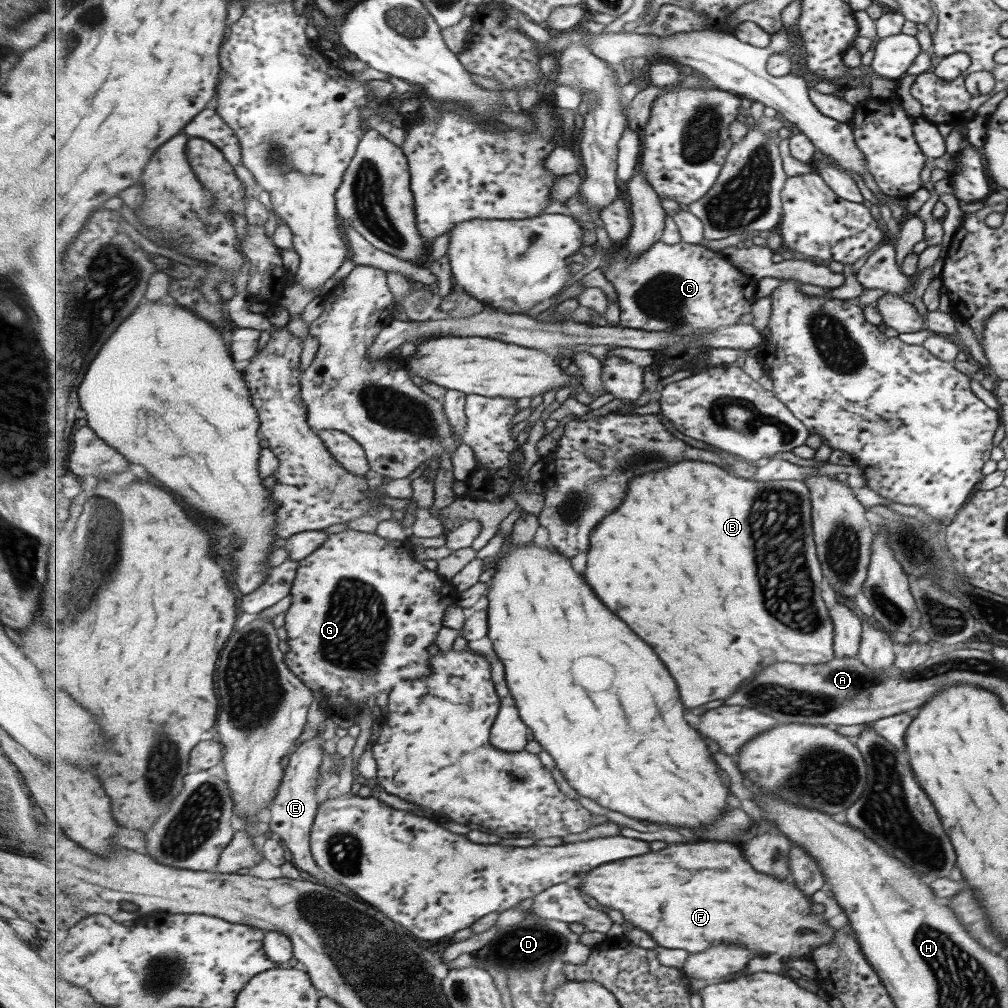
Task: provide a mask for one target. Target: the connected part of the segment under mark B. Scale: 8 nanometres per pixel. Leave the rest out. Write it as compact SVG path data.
M683 460L679 463L673 463L675 466L669 468L656 470L653 474L645 474L645 476L635 476L630 482L627 500L625 504L619 507L617 512L613 512L608 517L605 517L601 521L601 526L597 526L595 534L592 534L593 544L591 544L591 552L589 554L589 564L587 564L587 574L585 578L589 578L589 584L593 586L593 590L597 590L597 594L601 594L601 600L615 612L619 614L619 618L625 618L625 622L629 622L629 626L633 626L633 630L637 630L637 634L641 634L641 638L645 638L645 642L649 642L657 654L661 654L661 660L665 662L665 666L669 666L669 670L673 670L673 678L677 678L677 684L681 686L681 698L685 698L685 704L689 708L699 708L707 702L713 702L713 700L725 700L729 696L733 696L737 690L739 690L739 682L745 682L747 678L751 678L755 672L759 672L761 668L767 668L775 662L793 662L801 665L809 664L825 664L832 660L832 638L833 638L833 623L827 614L827 608L825 604L821 602L819 598L819 582L821 582L821 570L819 570L819 562L815 558L815 548L813 548L813 519L812 519L812 490L805 481L801 480L757 480L753 482L752 478L737 478L737 476L731 476L727 470L715 466L715 463L707 463L697 460Z

